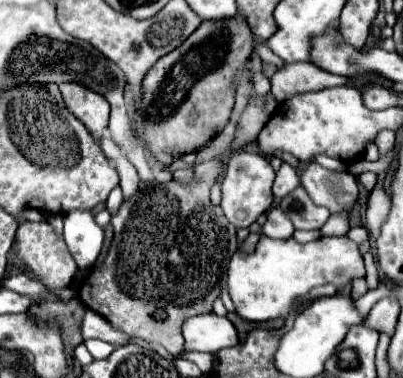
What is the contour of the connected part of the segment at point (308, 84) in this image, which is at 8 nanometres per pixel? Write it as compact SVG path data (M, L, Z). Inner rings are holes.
M309 62L285 64L271 78L271 94L275 96L277 102L283 102L289 100L293 94L317 92L317 90L325 90L327 86L341 86L351 82L353 82L351 78L329 74L327 70Z

